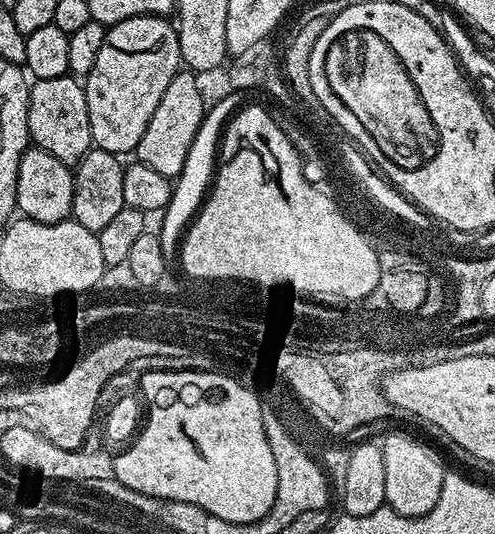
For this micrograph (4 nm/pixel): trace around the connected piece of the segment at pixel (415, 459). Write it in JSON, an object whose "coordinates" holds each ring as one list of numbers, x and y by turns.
{"coordinates":[[389,434,380,443,385,465,387,492,385,501,388,509,399,516,418,518,429,514,439,504,439,492,443,492,443,480,447,473,445,462,425,442,409,434]]}

